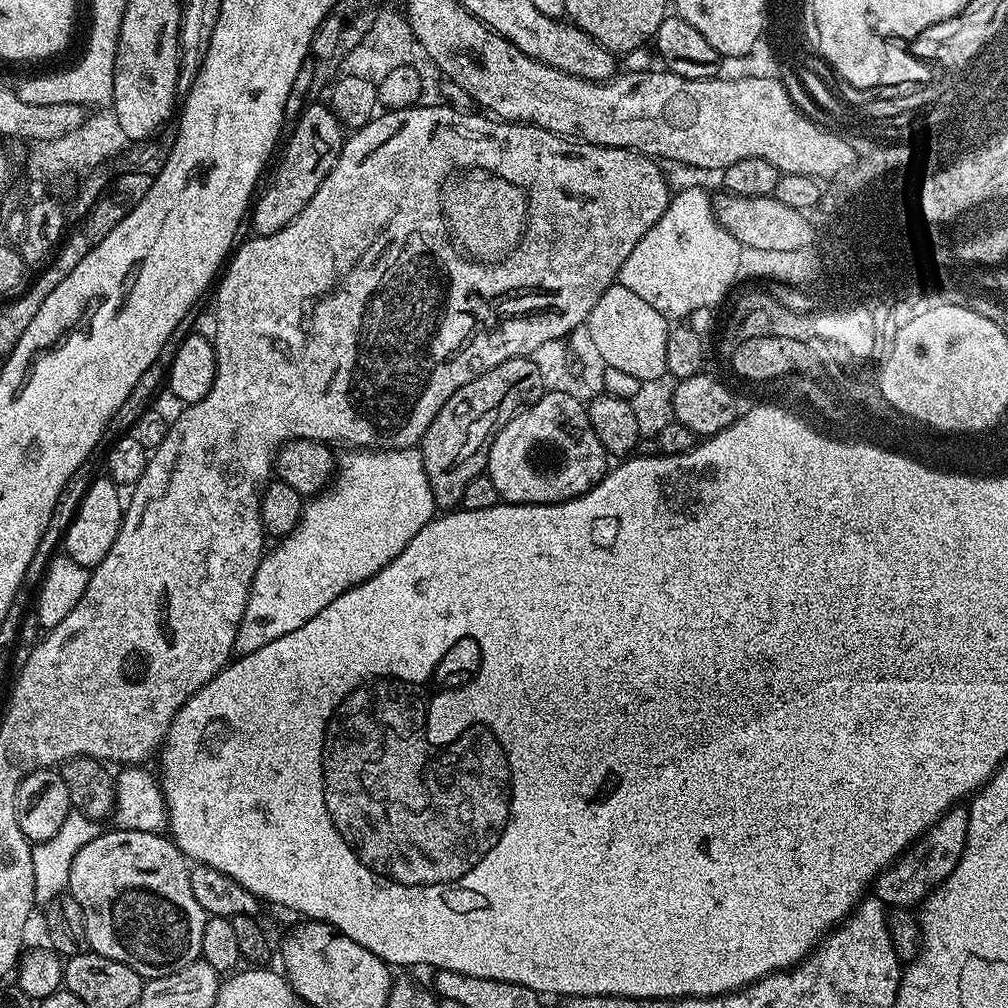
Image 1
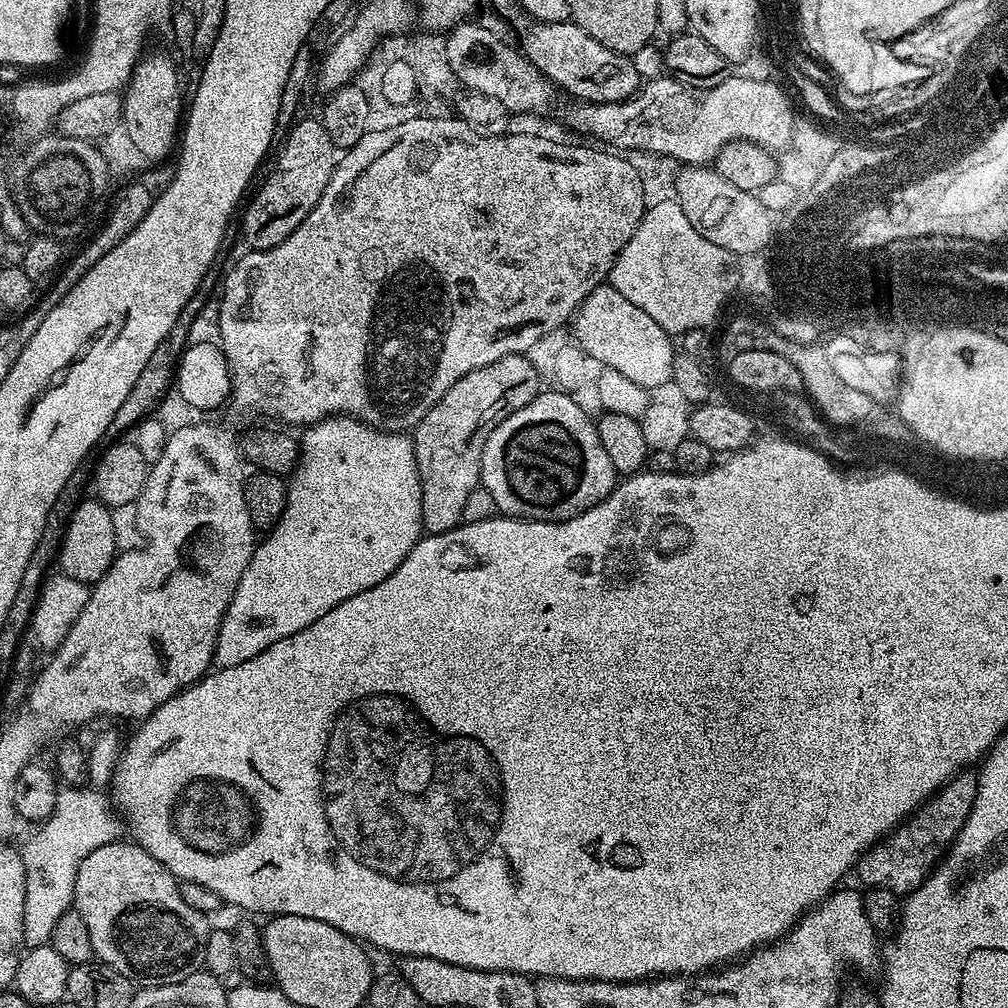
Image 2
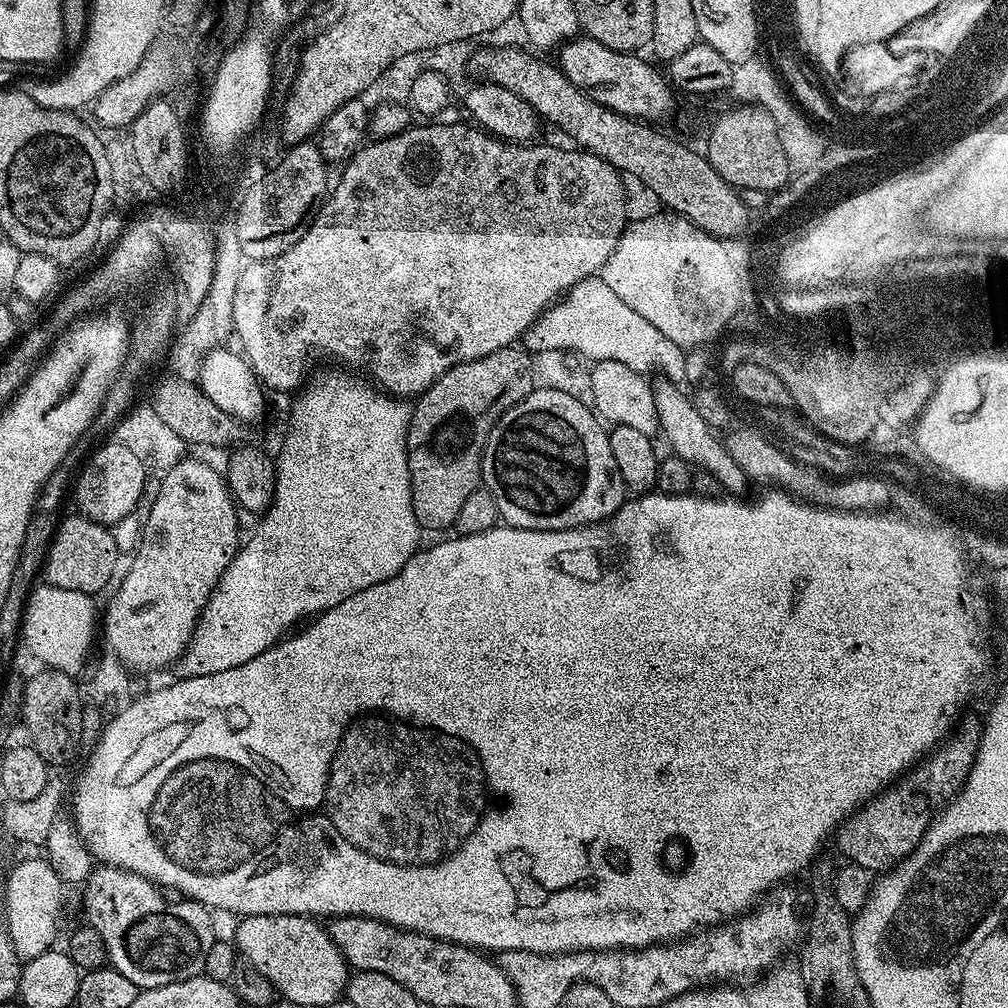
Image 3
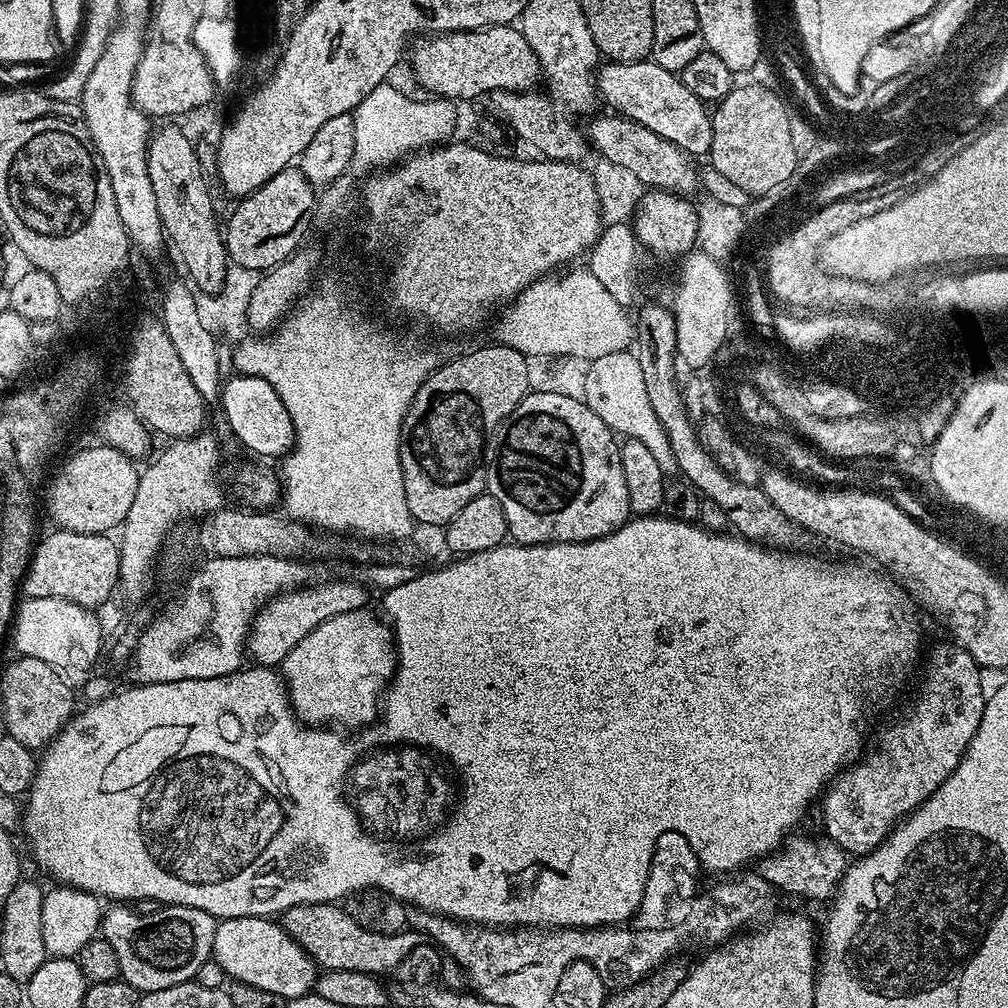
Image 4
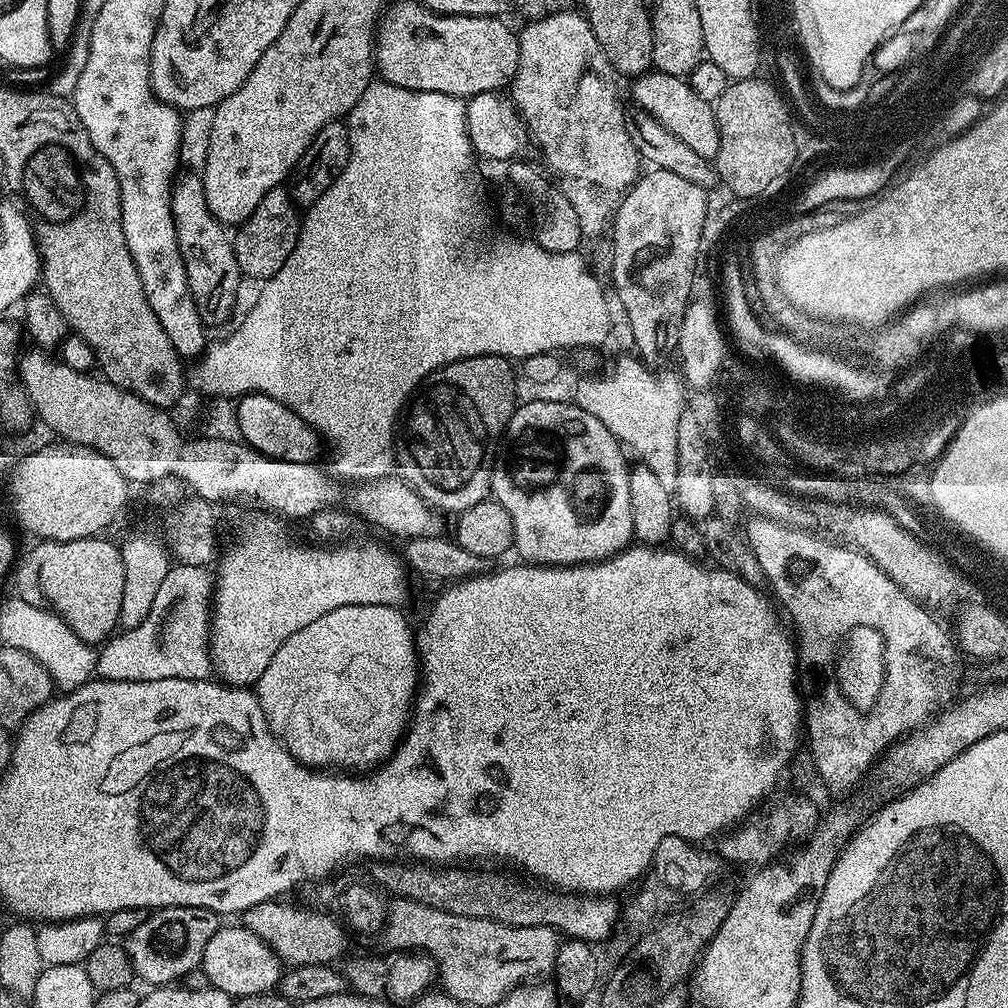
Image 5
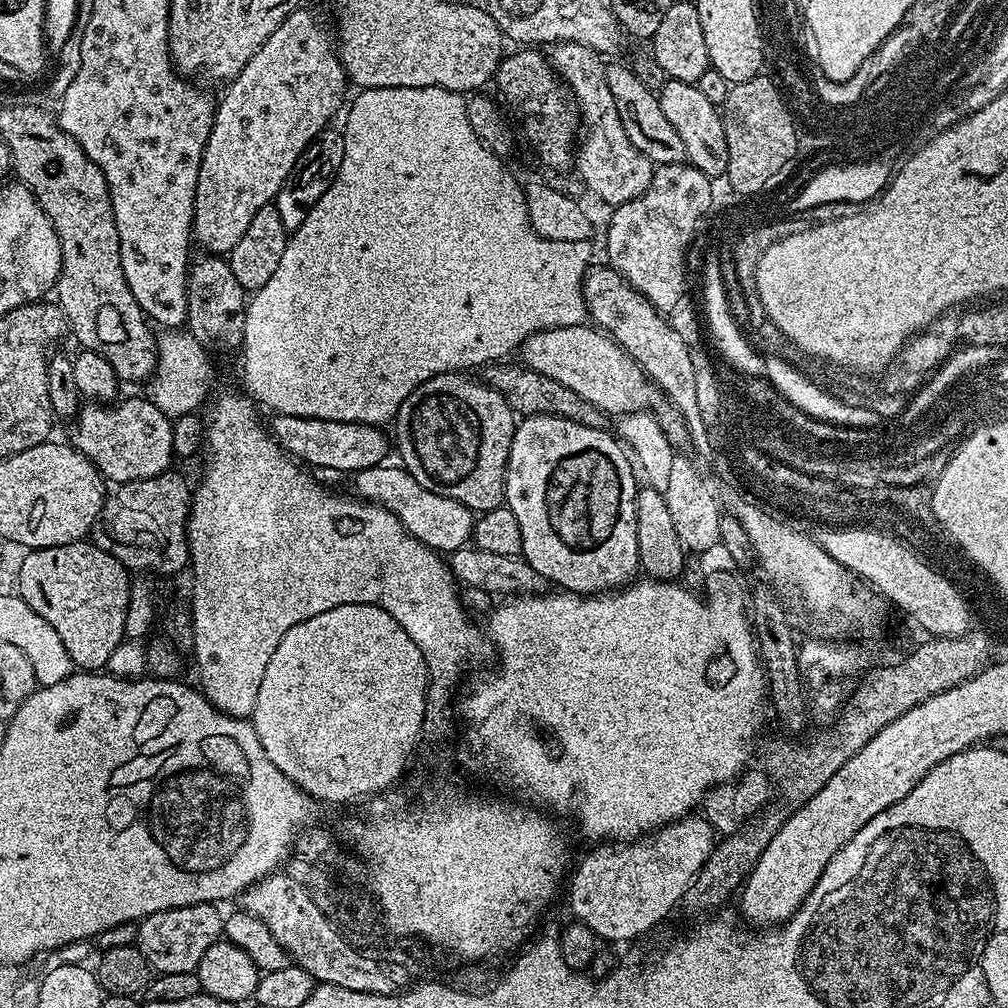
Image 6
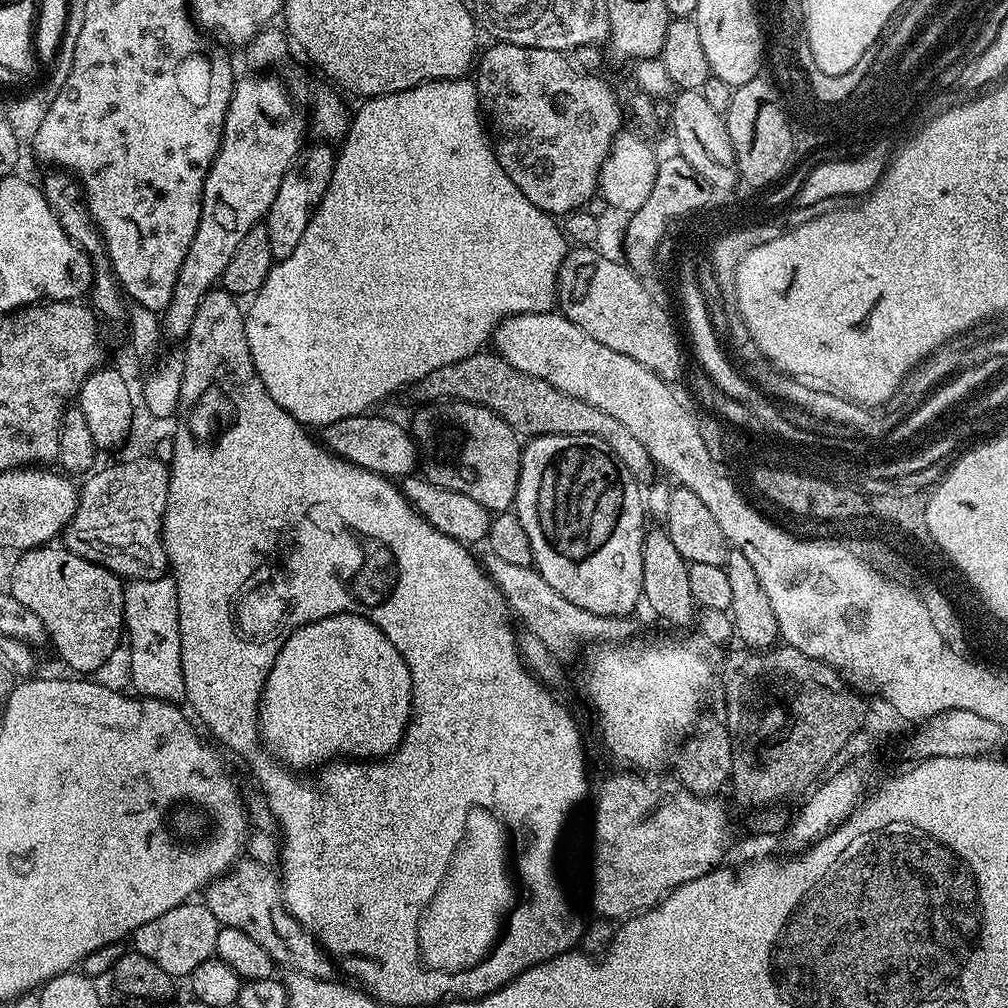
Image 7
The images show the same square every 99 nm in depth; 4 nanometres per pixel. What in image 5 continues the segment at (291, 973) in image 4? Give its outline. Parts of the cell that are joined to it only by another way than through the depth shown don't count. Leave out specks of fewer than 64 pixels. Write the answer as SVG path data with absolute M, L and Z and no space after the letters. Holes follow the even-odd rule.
M237 926L237 928L217 927L214 938L206 942L202 973L209 985L222 990L228 996L239 998L248 995L262 995L271 993L280 983L282 975L282 961L276 951L258 934L254 934L249 928Z

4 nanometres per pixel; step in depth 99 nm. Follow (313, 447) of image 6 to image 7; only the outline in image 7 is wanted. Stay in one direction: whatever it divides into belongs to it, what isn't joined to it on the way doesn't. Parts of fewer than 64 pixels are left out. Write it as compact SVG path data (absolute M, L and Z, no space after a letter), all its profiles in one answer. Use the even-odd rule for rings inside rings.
M365 414L363 416L351 416L350 418L342 418L342 422L334 422L333 424L323 425L322 443L329 452L335 456L340 456L346 462L350 462L359 468L370 470L379 476L387 476L389 478L403 478L411 476L418 468L418 453L416 450L416 441L412 439L411 431L407 427L404 428L400 424L395 424L392 420L387 420L384 416L372 416L376 414Z

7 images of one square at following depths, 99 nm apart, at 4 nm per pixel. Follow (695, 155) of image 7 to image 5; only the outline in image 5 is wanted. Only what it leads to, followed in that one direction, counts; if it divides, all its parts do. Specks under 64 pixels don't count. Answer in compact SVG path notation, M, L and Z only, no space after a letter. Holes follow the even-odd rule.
M649 70L644 75L635 77L631 84L632 96L638 106L636 108L641 113L654 117L658 123L670 130L676 138L686 142L686 145L702 158L715 161L720 145L715 107L698 98L698 94L694 94L685 77Z

